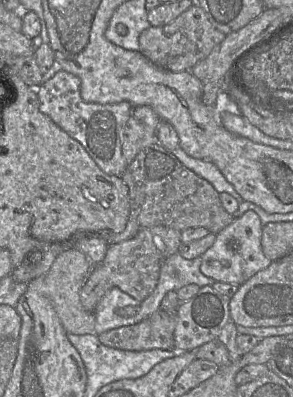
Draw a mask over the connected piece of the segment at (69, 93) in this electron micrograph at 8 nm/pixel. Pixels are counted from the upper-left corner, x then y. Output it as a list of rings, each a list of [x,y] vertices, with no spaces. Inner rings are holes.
[[[63,70],[56,72],[37,88],[40,111],[77,140],[102,171],[121,177],[128,166],[122,153],[123,130],[133,106],[127,101],[113,104],[85,102],[80,94],[80,84],[79,77],[74,74]]]

